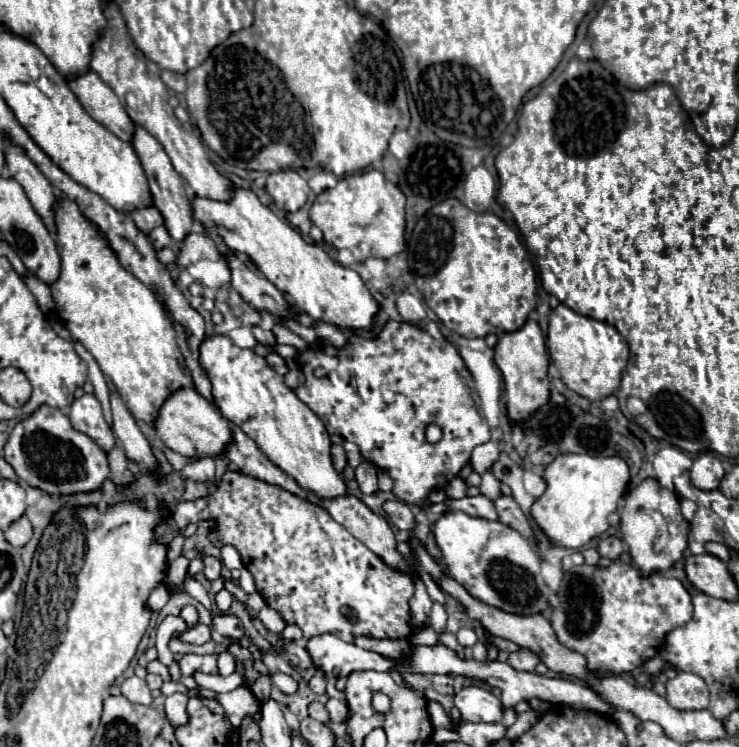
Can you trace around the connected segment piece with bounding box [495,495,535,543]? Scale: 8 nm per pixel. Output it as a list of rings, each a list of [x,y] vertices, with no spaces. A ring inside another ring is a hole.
[[[501,495],[499,501],[495,501],[495,507],[497,507],[497,515],[499,515],[499,521],[509,525],[511,529],[519,531],[523,537],[527,537],[529,541],[535,543],[535,535],[533,535],[533,529],[525,517],[525,513],[521,511],[521,507],[515,503],[513,497],[505,497]]]

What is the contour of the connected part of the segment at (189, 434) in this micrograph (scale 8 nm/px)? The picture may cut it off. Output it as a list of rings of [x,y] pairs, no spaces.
[[[181,387],[163,401],[155,417],[155,431],[157,437],[165,443],[165,447],[185,457],[205,457],[205,455],[215,457],[223,453],[227,441],[231,441],[229,421],[223,419],[221,413],[191,387]]]

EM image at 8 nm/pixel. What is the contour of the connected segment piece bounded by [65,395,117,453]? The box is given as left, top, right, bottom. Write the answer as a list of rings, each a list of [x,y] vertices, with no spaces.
[[[83,395],[73,401],[73,405],[65,411],[73,429],[85,433],[91,437],[105,453],[109,453],[117,439],[111,431],[111,427],[105,423],[101,413],[101,403],[95,399],[95,395]]]

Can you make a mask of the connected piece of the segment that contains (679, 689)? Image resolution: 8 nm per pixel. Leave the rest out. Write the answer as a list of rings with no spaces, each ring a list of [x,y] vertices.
[[[679,671],[675,679],[665,683],[667,701],[675,709],[707,709],[711,693],[707,683],[695,673]]]

